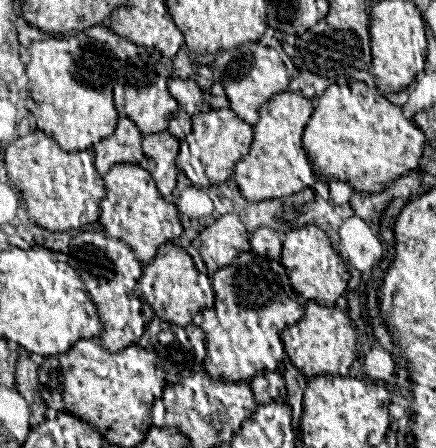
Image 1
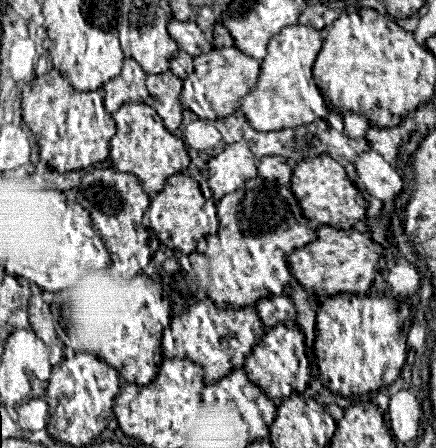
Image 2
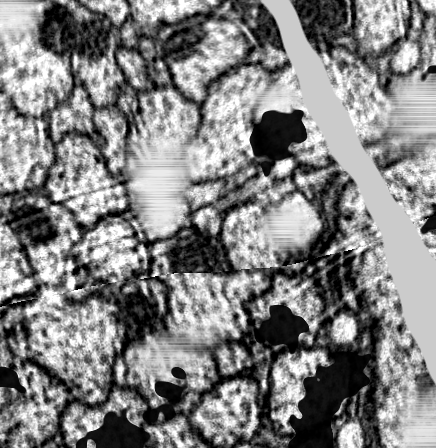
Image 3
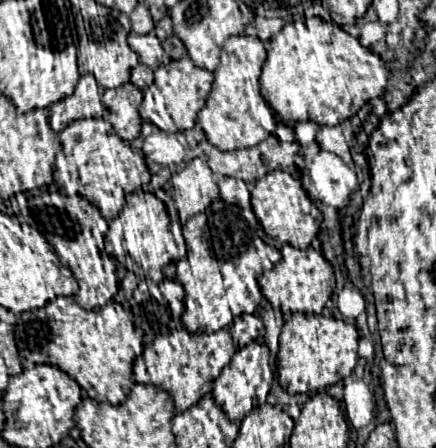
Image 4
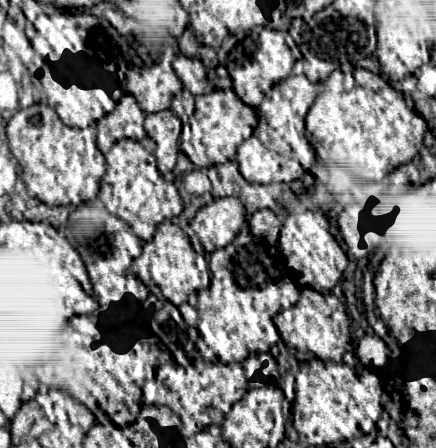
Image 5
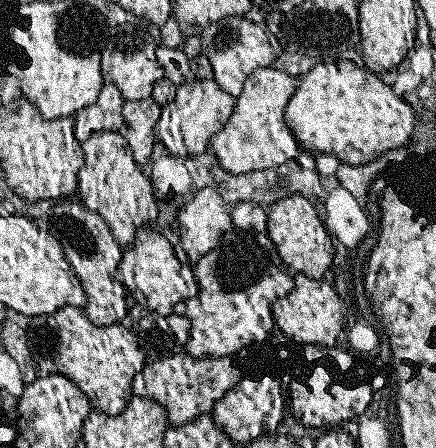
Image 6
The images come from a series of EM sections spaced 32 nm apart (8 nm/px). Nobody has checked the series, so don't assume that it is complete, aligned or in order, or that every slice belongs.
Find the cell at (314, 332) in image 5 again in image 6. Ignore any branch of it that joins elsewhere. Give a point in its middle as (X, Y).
(312, 315)

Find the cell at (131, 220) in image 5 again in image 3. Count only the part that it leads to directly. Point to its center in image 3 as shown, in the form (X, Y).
(80, 182)

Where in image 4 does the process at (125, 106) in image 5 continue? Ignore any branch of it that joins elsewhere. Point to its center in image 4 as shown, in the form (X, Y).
(84, 103)

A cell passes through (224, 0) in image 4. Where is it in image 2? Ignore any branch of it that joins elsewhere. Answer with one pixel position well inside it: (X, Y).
(257, 11)

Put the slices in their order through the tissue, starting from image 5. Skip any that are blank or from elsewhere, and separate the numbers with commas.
5, 3, 1, 2, 6, 4

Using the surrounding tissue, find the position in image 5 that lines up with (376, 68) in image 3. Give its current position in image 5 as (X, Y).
(400, 91)

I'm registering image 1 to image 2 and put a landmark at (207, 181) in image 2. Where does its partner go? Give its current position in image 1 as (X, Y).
(200, 253)

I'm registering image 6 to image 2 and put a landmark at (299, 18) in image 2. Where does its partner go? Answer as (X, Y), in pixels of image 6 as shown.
(274, 62)

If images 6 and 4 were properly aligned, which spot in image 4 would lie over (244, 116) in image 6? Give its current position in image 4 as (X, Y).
(223, 91)

